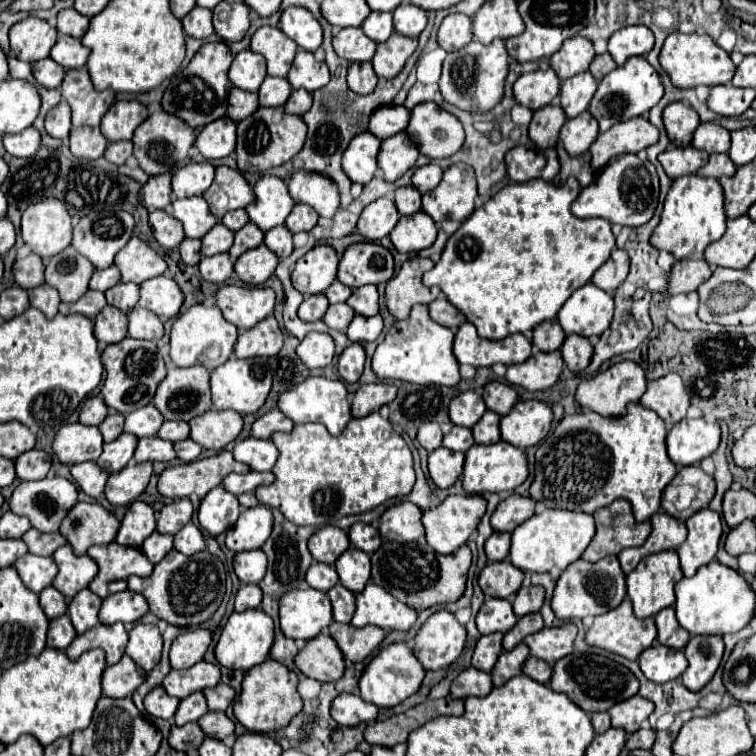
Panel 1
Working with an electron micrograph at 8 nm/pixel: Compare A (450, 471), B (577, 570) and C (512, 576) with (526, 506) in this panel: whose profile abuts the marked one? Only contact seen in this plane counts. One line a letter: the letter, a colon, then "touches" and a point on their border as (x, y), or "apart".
A: apart
B: apart
C: apart

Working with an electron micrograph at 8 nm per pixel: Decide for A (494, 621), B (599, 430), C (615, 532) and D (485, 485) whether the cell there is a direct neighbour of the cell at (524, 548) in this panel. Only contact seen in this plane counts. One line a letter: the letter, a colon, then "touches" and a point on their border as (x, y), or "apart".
A: apart
B: touches (569, 511)
C: touches (592, 537)
D: apart

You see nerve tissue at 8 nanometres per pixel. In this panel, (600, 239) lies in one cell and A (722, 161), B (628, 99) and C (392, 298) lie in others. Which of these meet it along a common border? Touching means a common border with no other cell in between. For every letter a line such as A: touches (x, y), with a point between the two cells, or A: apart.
A: apart
B: apart
C: touches (432, 285)

